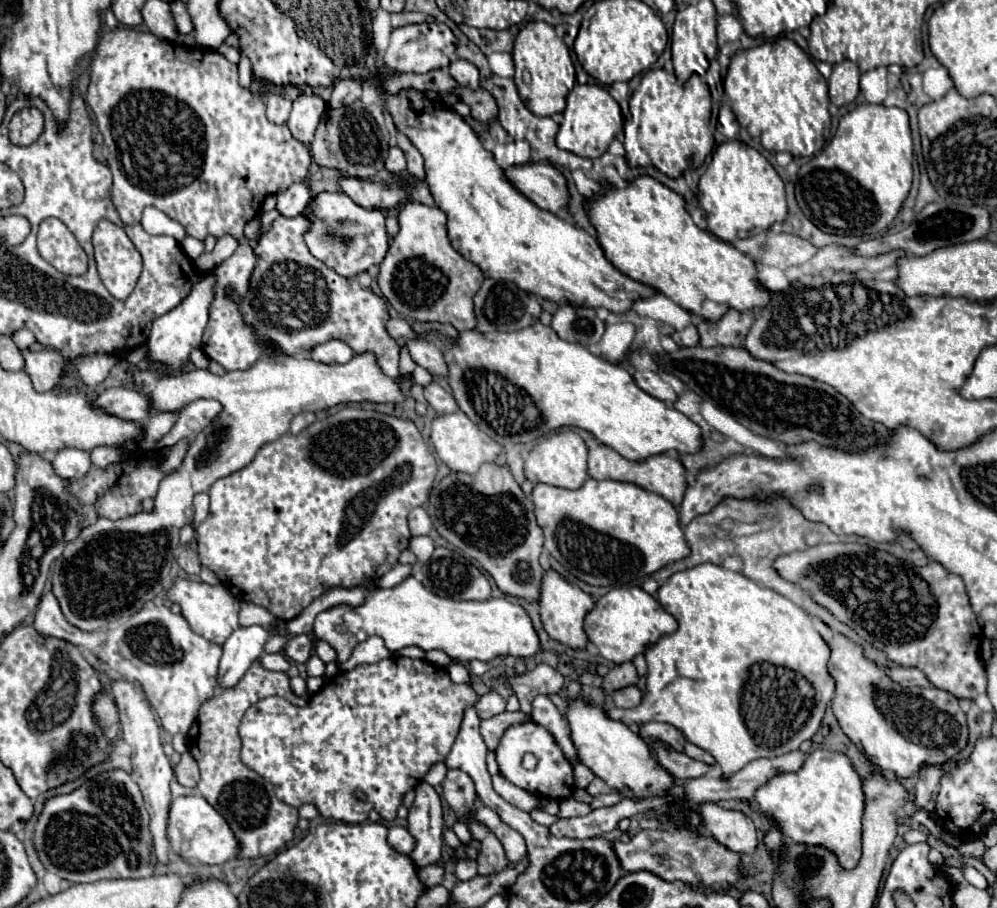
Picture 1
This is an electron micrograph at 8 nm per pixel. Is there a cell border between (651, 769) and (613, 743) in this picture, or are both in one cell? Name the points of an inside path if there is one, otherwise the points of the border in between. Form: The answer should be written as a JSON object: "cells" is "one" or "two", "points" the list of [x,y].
{"cells":"one","points":[[646,769]]}

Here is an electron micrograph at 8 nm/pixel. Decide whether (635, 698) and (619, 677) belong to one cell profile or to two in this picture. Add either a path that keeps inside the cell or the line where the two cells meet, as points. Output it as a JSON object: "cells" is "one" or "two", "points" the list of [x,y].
{"cells":"two","points":[[610,696],[612,693],[615,693],[620,689],[624,689],[624,687],[629,687],[636,684]]}

